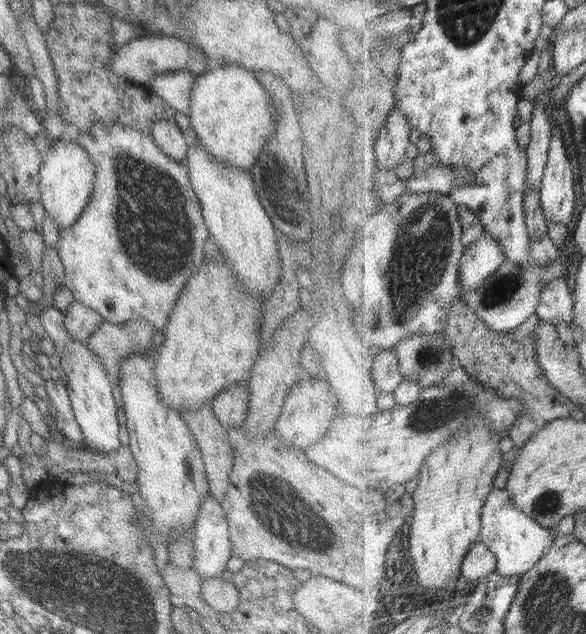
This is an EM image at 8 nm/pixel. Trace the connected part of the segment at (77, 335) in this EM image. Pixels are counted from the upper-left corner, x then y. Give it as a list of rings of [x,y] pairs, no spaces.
[[[74,300],[64,312],[63,329],[75,343],[85,343],[103,320],[94,310]]]

